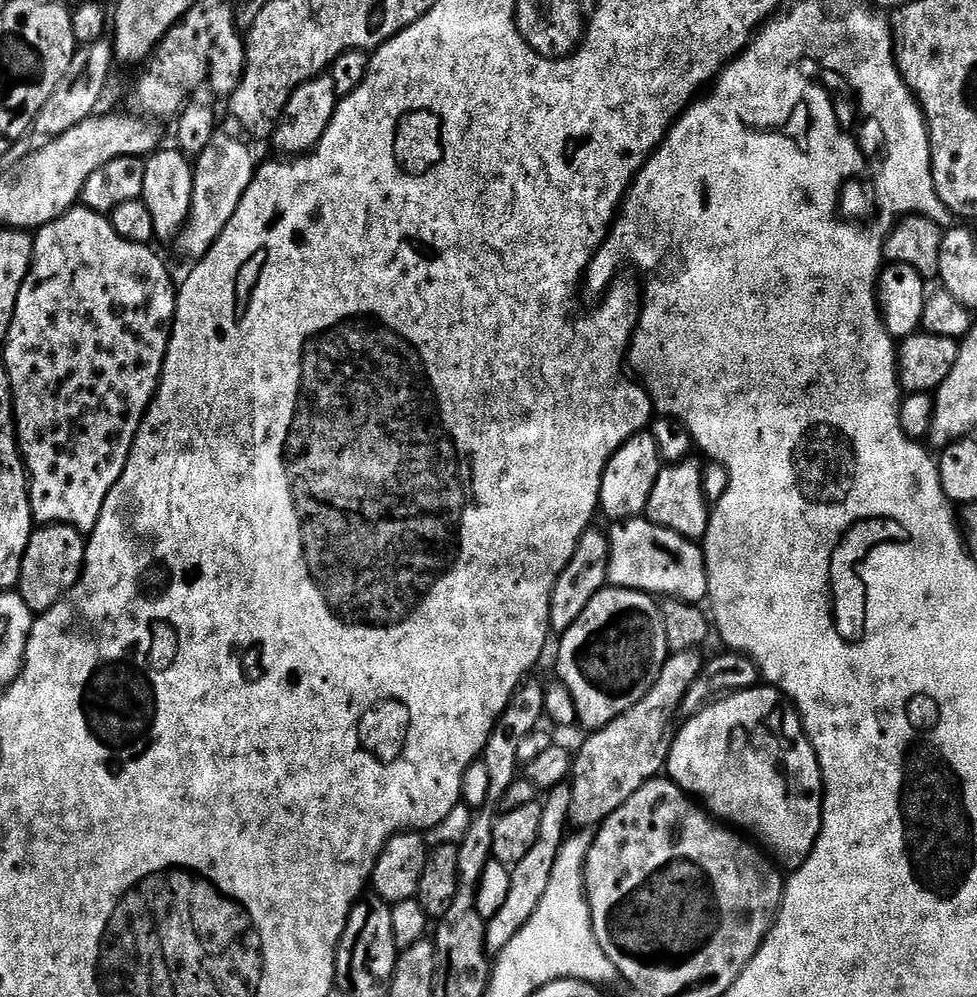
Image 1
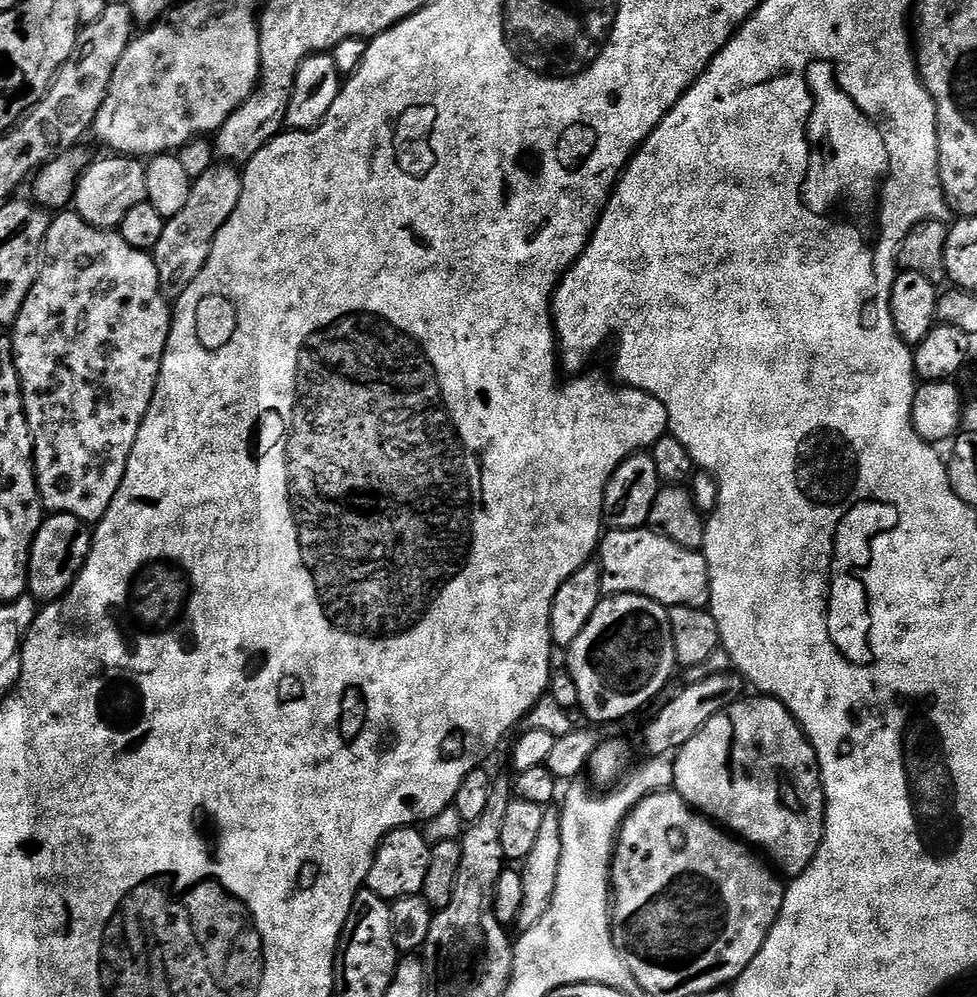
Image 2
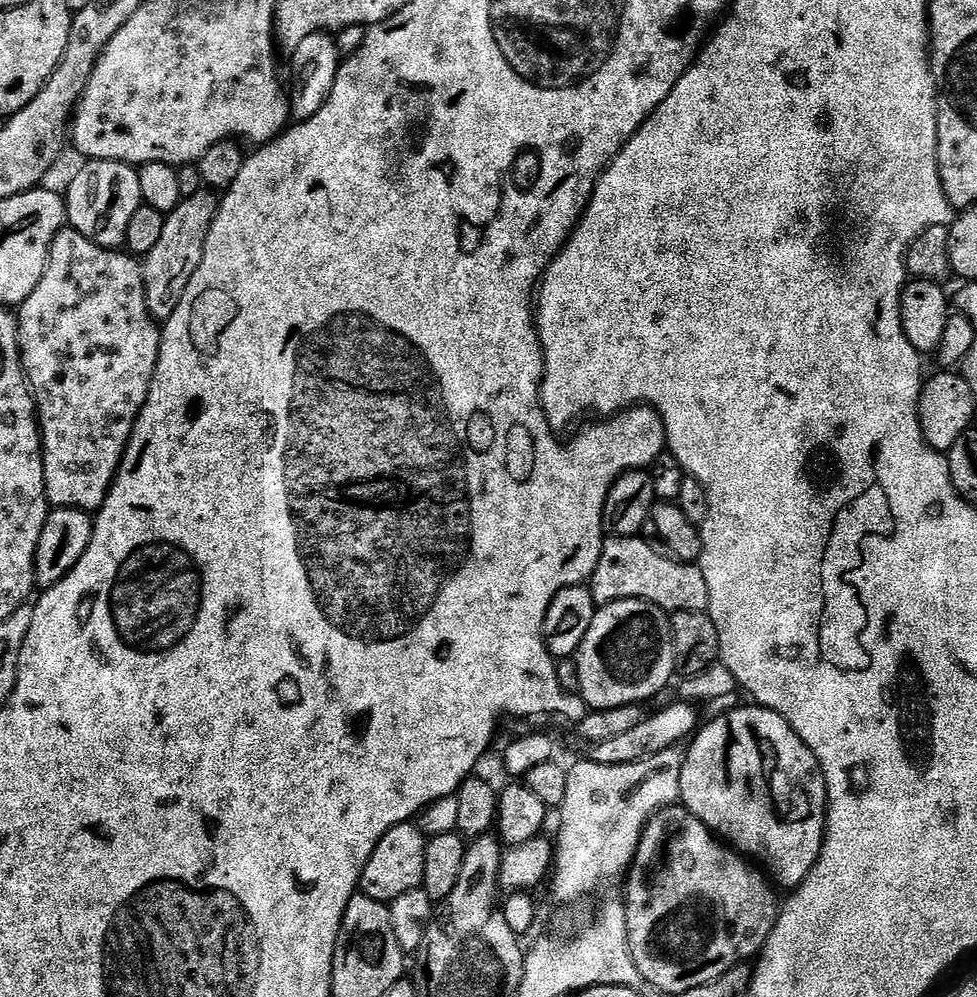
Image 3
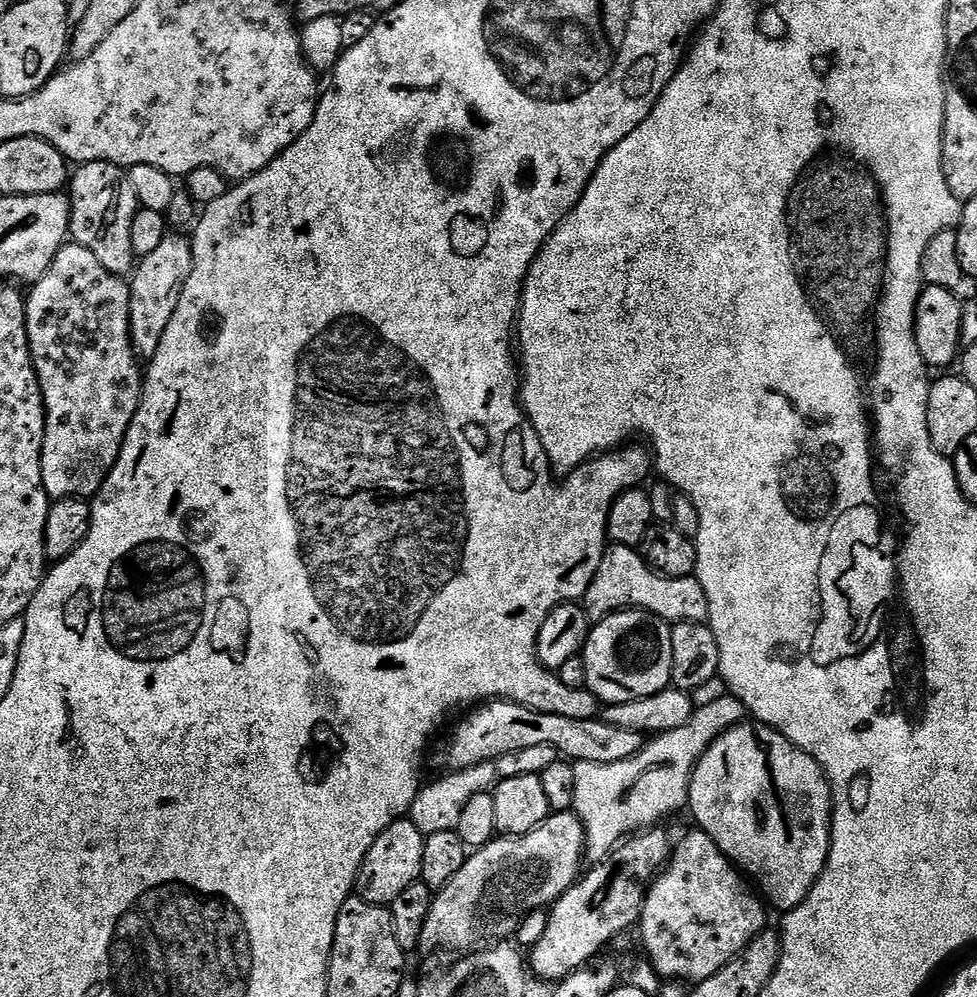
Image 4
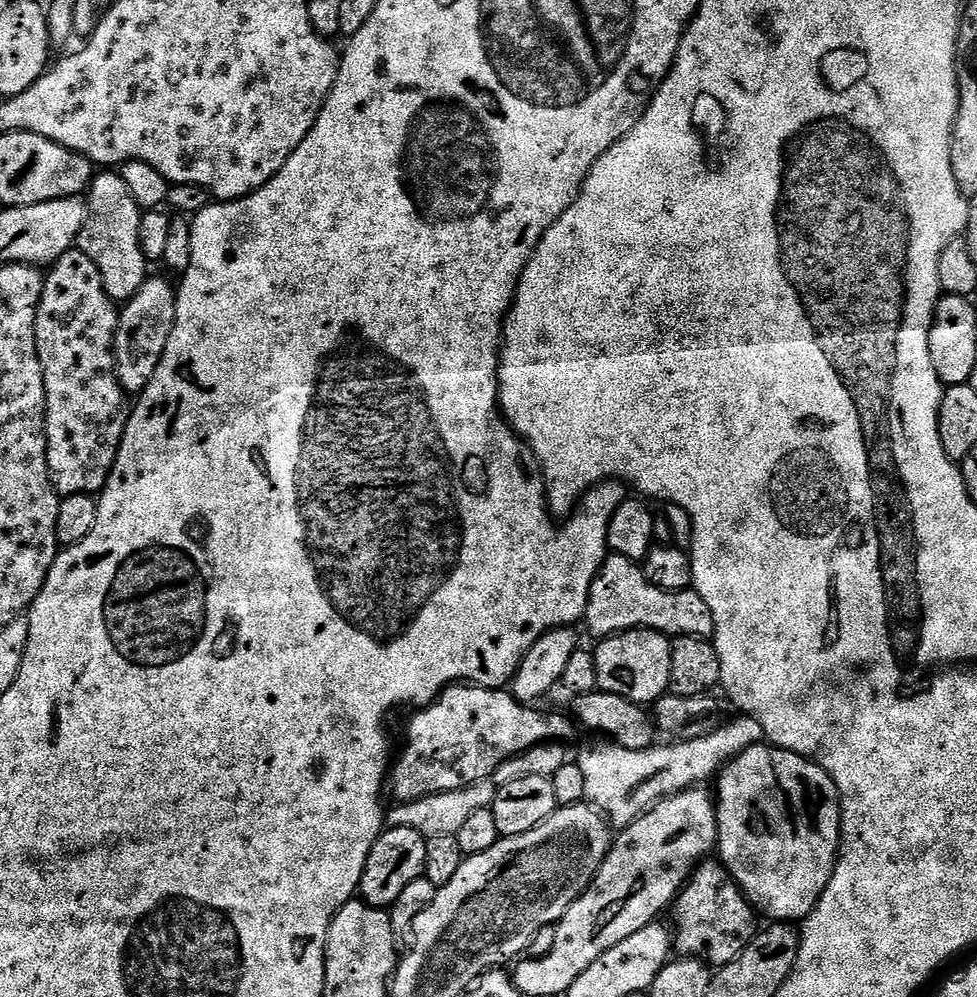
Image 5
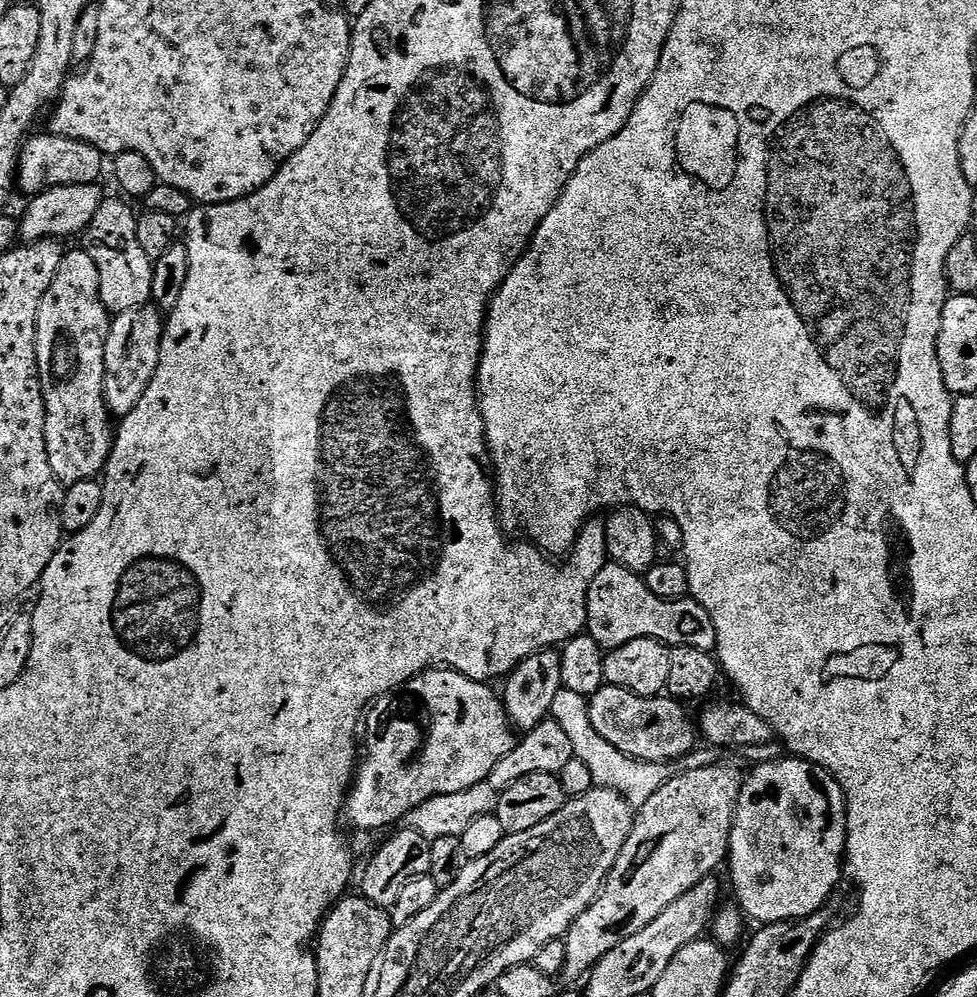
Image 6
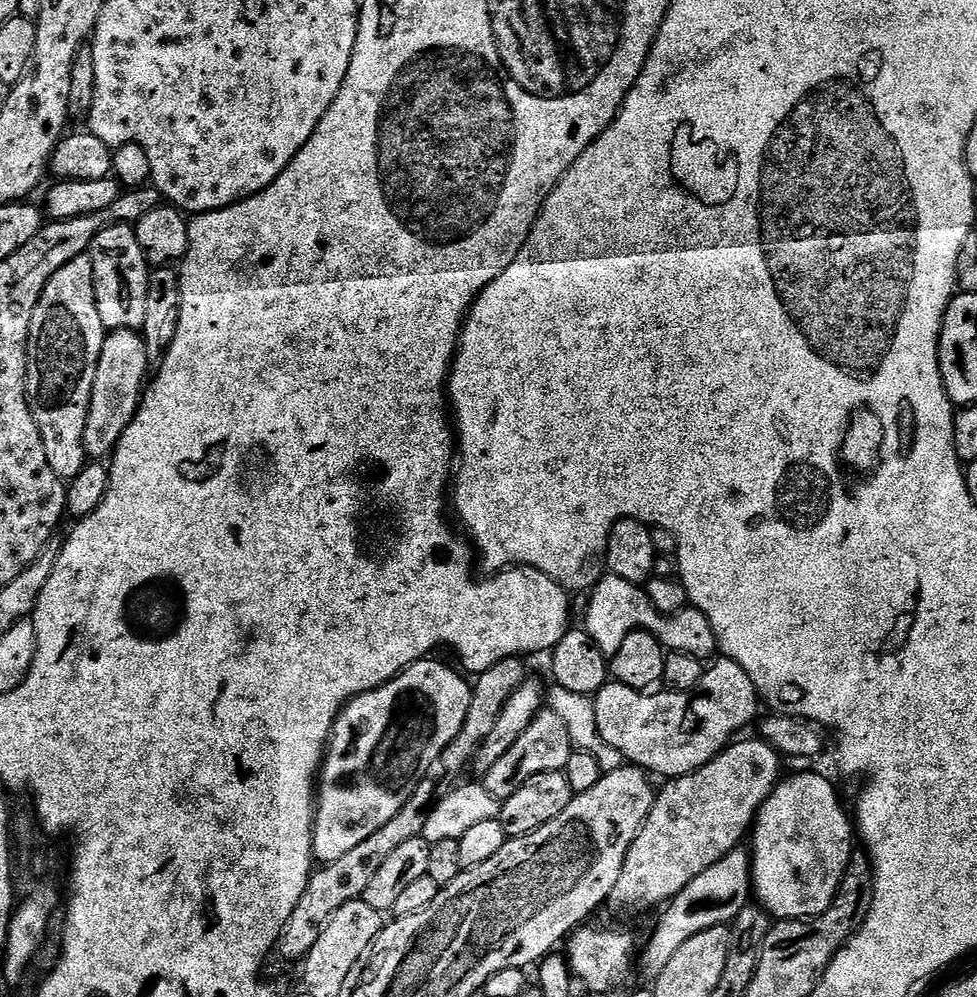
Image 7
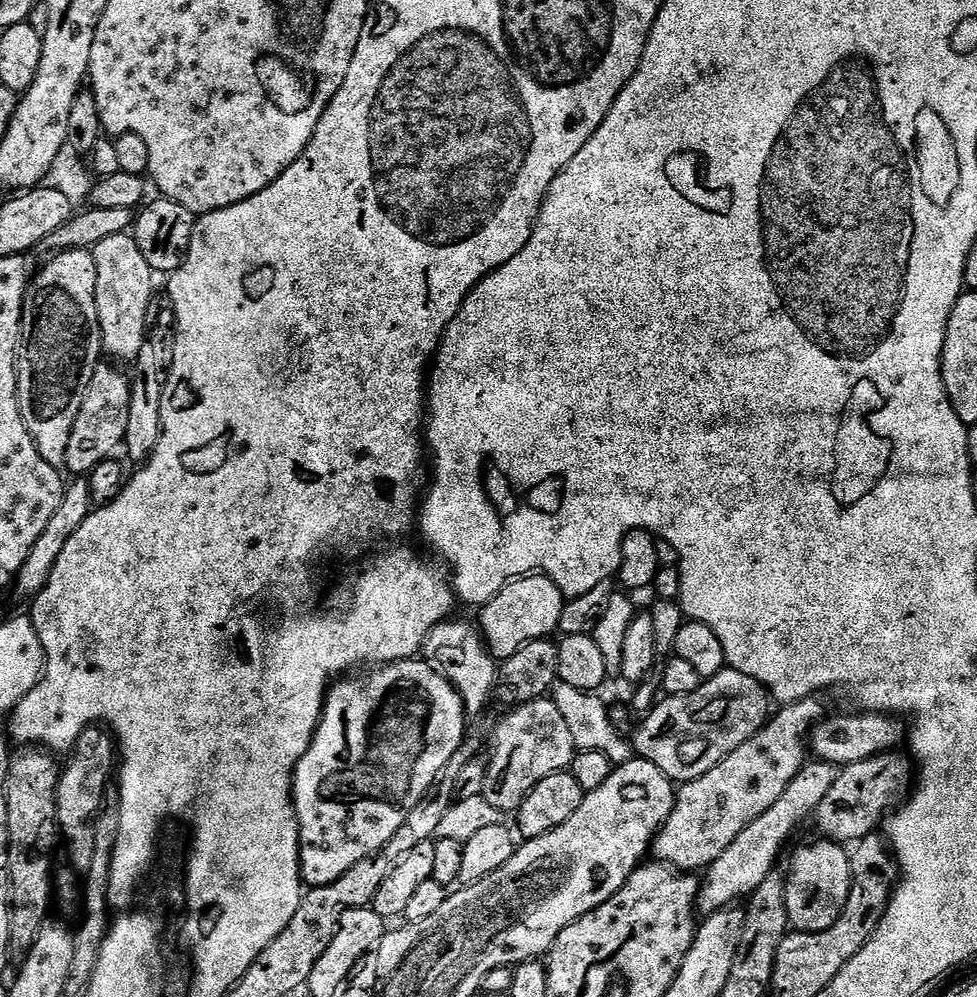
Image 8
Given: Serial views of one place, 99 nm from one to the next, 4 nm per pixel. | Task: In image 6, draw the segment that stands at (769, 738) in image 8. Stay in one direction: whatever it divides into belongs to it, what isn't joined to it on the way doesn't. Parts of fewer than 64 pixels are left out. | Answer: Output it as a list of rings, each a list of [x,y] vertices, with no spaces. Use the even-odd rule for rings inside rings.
[[[708,764],[705,768],[697,766],[681,773],[681,776],[669,778],[658,794],[654,794],[654,798],[635,813],[626,846],[622,846],[622,854],[618,854],[618,862],[614,862],[594,902],[572,923],[568,935],[563,937],[566,948],[563,979],[583,981],[596,963],[610,954],[610,950],[626,942],[630,934],[638,934],[638,930],[650,926],[650,922],[654,922],[654,918],[658,918],[674,898],[682,898],[686,890],[713,875],[717,871],[715,868],[727,861],[742,772],[728,764]]]

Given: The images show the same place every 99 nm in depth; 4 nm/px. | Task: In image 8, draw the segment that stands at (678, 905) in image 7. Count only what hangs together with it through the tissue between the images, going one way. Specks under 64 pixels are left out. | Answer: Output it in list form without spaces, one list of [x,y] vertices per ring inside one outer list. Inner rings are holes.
[[[813,759],[805,763],[794,782],[782,790],[782,798],[778,798],[778,802],[774,802],[766,814],[758,814],[758,818],[754,818],[754,822],[750,822],[750,826],[746,826],[746,830],[742,830],[742,834],[738,834],[738,838],[726,846],[722,858],[708,865],[700,883],[698,912],[701,917],[712,916],[752,896],[754,890],[758,890],[758,886],[762,886],[762,882],[773,875],[775,868],[772,867],[780,856],[780,847],[787,842],[796,824],[802,823],[807,816],[809,819],[822,798],[830,794],[830,786],[834,786],[837,771],[837,765],[828,764],[825,760]]]

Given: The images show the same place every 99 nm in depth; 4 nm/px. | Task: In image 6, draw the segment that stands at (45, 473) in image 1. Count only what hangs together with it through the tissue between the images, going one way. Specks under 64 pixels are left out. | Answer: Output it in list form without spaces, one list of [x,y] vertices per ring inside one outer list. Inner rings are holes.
[[[82,250],[65,251],[54,282],[50,282],[50,290],[46,290],[40,300],[36,319],[36,357],[46,406],[46,450],[50,454],[50,470],[54,470],[65,486],[97,479],[112,453],[114,424],[111,424],[113,421],[104,401],[104,347],[109,323],[110,313],[100,297],[98,266],[94,266],[94,258]]]

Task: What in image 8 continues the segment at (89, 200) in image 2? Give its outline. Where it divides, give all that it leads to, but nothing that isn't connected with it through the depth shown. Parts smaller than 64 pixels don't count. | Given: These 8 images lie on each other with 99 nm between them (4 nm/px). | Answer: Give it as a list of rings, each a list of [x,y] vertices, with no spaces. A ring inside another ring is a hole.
[[[114,234],[110,238],[102,238],[91,248],[94,258],[94,270],[96,271],[96,309],[98,310],[98,322],[100,323],[100,343],[103,351],[108,352],[113,361],[135,361],[136,355],[142,350],[142,342],[150,327],[148,321],[148,307],[152,304],[152,279],[154,273],[152,267],[142,258],[142,250],[138,250],[135,235]]]

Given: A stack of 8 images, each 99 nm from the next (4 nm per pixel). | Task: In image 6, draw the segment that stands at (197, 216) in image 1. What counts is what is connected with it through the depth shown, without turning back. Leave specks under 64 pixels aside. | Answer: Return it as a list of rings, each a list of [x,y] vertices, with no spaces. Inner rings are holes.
[[[145,306],[115,313],[108,325],[108,337],[104,347],[104,401],[113,417],[122,418],[138,406],[142,394],[154,378],[154,370],[160,365],[160,347],[164,337],[166,320],[161,309]]]

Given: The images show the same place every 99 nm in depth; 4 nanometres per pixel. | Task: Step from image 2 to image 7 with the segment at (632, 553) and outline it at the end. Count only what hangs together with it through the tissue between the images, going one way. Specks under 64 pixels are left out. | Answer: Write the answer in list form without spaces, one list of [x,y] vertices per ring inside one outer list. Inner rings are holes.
[[[611,574],[601,575],[592,585],[582,619],[583,631],[588,632],[590,638],[594,638],[594,646],[598,646],[598,650],[602,650],[602,654],[609,658],[618,654],[622,642],[626,642],[626,638],[630,638],[630,634],[635,632],[649,632],[668,652],[690,654],[705,662],[711,661],[718,652],[716,632],[710,626],[706,614],[689,606],[673,616],[664,616],[654,606],[654,602],[650,602],[647,591],[641,585],[631,584],[626,582],[626,578]]]

